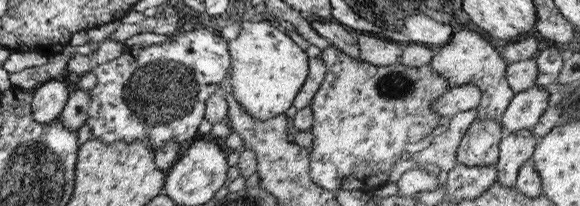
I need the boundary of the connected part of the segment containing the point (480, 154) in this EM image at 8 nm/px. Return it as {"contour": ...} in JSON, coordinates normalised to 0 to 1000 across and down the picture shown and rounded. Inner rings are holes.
{"contour":[[[819,573],[788,704],[786,796],[795,806],[852,806],[867,665],[860,573]]]}

